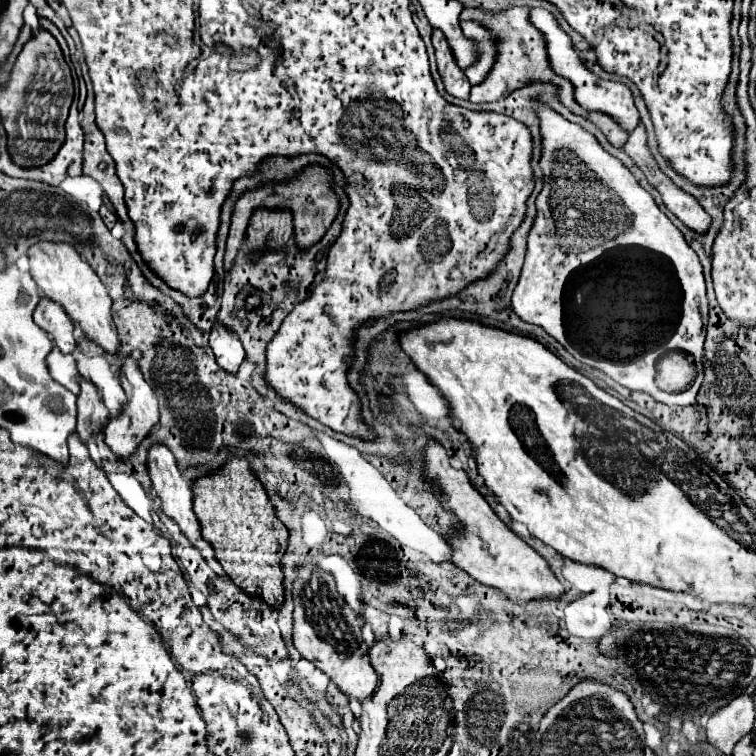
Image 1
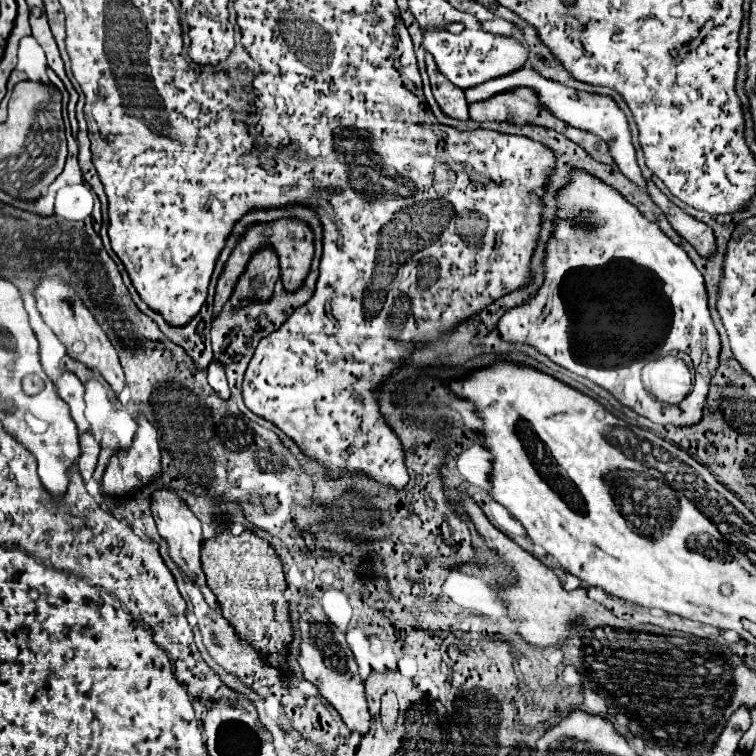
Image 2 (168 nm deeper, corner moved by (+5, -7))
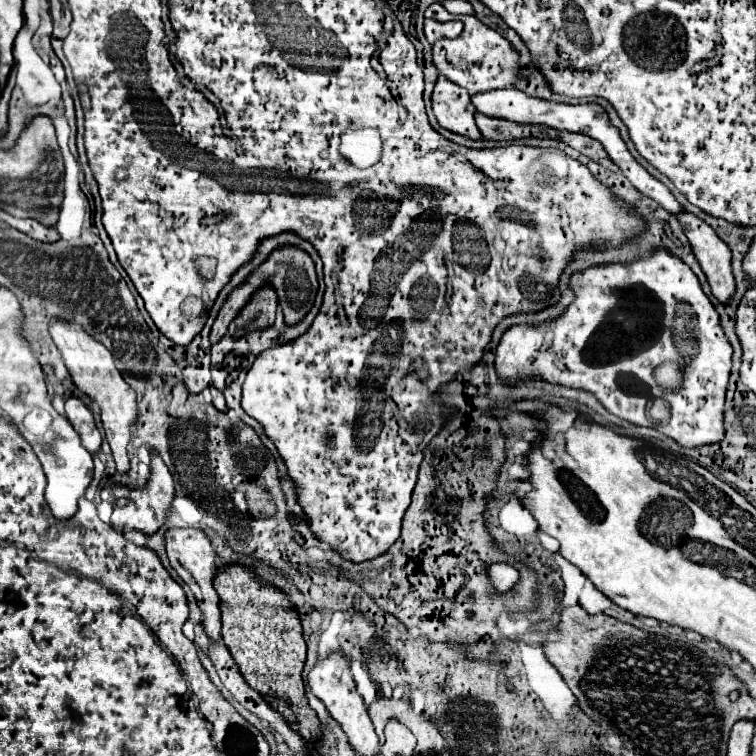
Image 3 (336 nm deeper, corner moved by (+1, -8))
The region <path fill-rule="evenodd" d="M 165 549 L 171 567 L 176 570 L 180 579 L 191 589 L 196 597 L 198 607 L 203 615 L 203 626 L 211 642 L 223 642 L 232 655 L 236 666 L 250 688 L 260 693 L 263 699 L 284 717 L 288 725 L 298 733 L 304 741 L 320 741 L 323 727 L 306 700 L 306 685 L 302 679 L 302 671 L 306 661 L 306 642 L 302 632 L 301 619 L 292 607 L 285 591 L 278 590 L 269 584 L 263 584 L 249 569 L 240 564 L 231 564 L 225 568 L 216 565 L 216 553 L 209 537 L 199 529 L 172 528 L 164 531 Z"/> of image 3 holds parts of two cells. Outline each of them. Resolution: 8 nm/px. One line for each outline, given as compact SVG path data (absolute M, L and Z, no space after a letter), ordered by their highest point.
M172 528L169 531L164 531L164 538L165 549L171 567L176 570L180 579L188 585L194 597L196 597L198 607L203 615L202 623L206 635L208 635L211 642L221 642L221 602L213 585L220 567L216 565L216 553L214 553L209 537L196 528Z
M240 564L220 567L213 585L221 602L222 642L226 644L244 680L248 682L250 688L263 696L272 709L284 717L288 725L291 725L295 733L303 737L304 741L310 744L320 741L323 736L323 727L320 727L321 723L316 716L317 713L310 708L306 700L307 687L302 679L307 646L302 636L301 619L299 619L296 609L292 607L288 595L285 595L283 590L261 583L252 570L242 567Z

